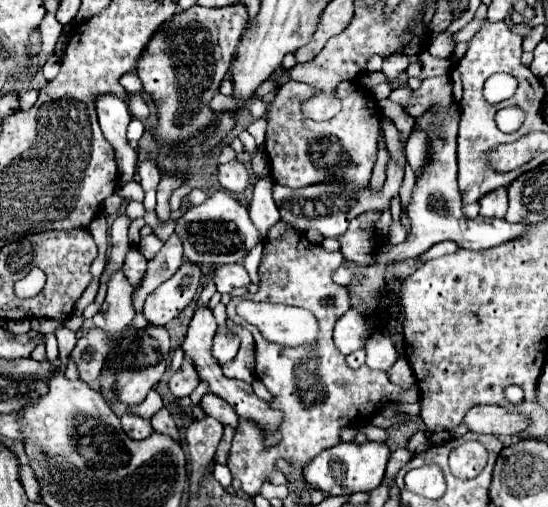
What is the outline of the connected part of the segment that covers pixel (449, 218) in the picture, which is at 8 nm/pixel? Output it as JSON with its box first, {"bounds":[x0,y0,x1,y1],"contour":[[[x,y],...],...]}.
{"bounds":[348,106,530,324],"contour":[[[432,106],[420,118],[416,118],[416,124],[420,124],[420,128],[424,128],[424,132],[428,132],[428,140],[432,140],[432,168],[428,168],[428,172],[424,172],[424,176],[416,178],[412,198],[404,206],[404,214],[408,216],[410,226],[412,226],[410,236],[398,246],[386,244],[384,248],[380,248],[380,252],[376,254],[376,264],[360,268],[362,278],[356,278],[352,282],[352,286],[348,288],[352,308],[358,310],[360,314],[368,316],[368,324],[372,324],[372,314],[374,314],[372,304],[374,304],[378,292],[384,288],[382,280],[384,280],[384,272],[386,272],[388,264],[398,262],[398,260],[416,258],[416,256],[424,254],[428,248],[432,248],[434,244],[444,242],[444,240],[452,240],[460,248],[468,248],[468,250],[492,248],[492,246],[504,244],[508,240],[514,240],[514,238],[526,234],[530,228],[528,224],[510,224],[510,222],[500,220],[500,218],[474,218],[474,220],[470,220],[462,214],[462,196],[460,196],[460,188],[456,184],[456,176],[458,176],[458,168],[456,168],[458,118],[454,118],[450,114],[450,106]]]}

